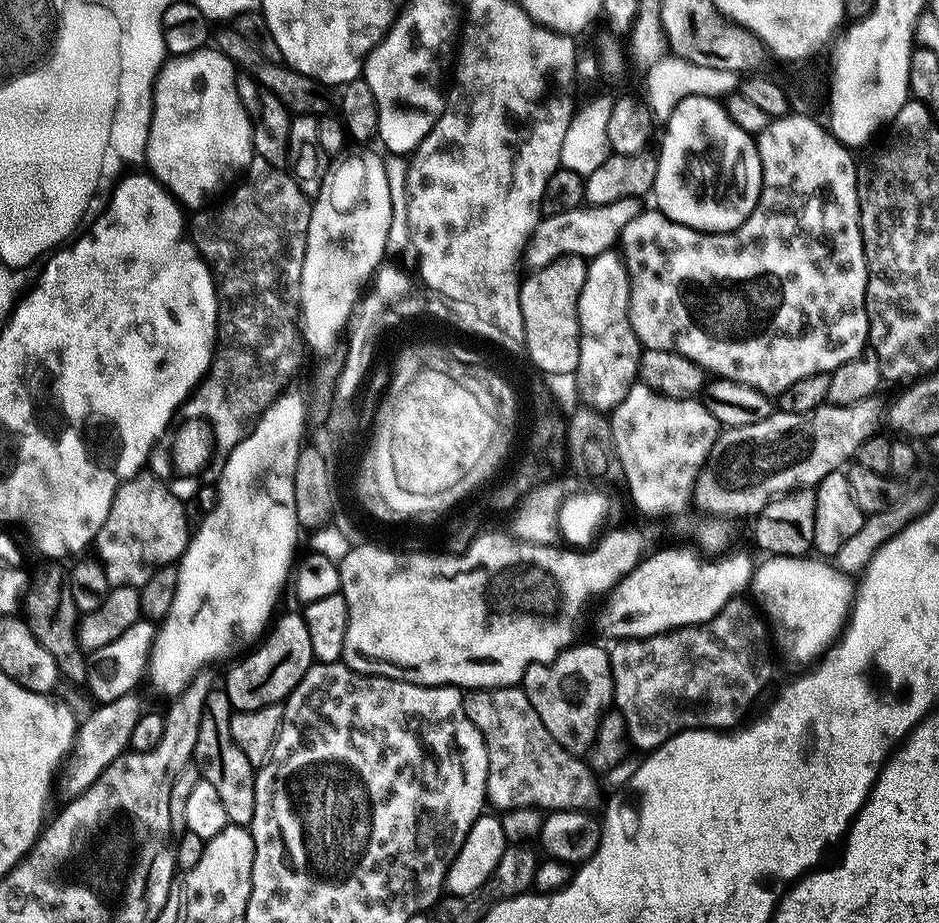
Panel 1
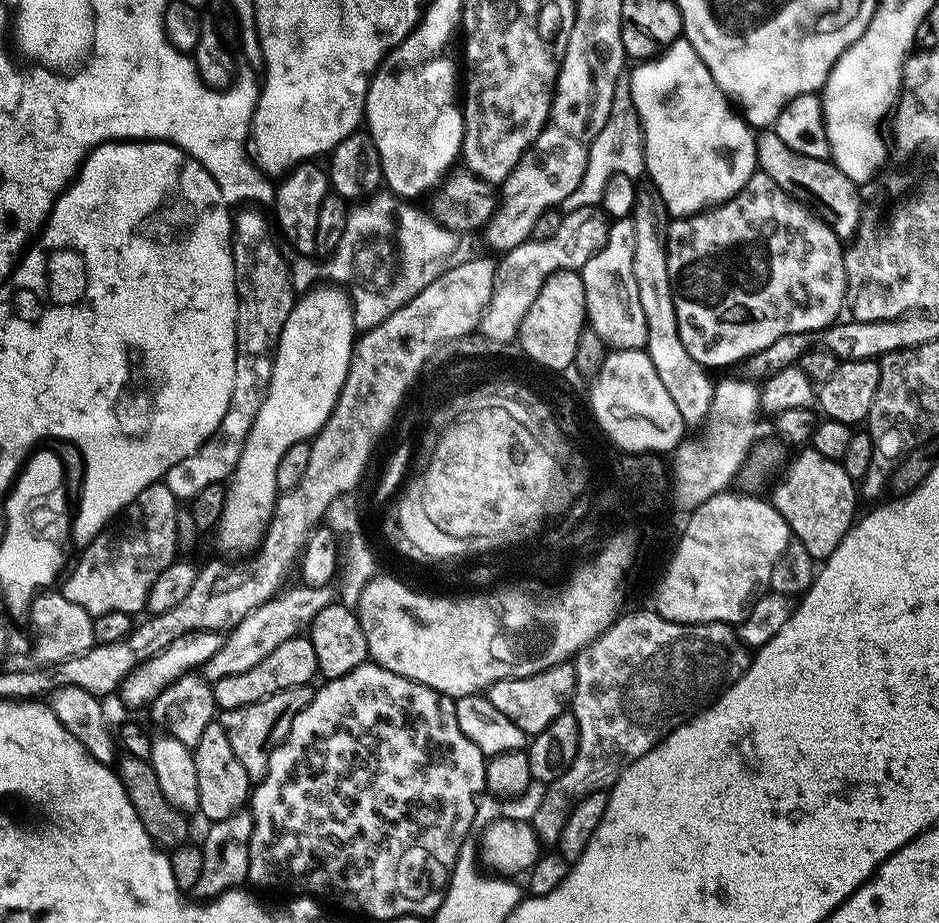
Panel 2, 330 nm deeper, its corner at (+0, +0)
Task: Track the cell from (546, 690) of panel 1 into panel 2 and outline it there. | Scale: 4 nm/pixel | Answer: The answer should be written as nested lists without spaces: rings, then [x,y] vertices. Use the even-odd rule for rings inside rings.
[[[565,662],[550,666],[538,674],[494,682],[486,690],[486,695],[495,708],[502,710],[502,714],[506,714],[506,718],[510,718],[510,722],[518,726],[518,730],[522,730],[531,738],[546,730],[546,726],[554,722],[554,718],[569,711],[575,686],[575,666],[572,662]]]

